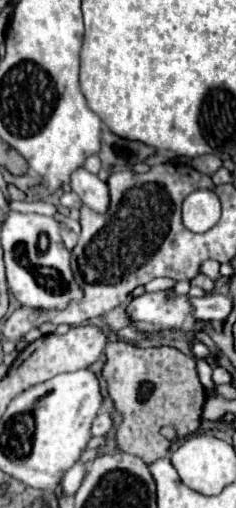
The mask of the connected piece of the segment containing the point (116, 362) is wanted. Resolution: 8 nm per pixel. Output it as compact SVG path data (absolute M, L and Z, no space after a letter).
M113 341L105 349L107 361L103 367L103 379L109 387L109 397L113 399L117 411L123 415L123 423L117 429L117 445L121 451L137 455L145 463L153 463L159 457L165 457L171 443L159 435L159 429L163 425L173 425L181 437L193 433L199 429L199 417L205 403L205 389L197 377L195 371L195 359L181 353L175 347L149 347L141 349L127 341Z

